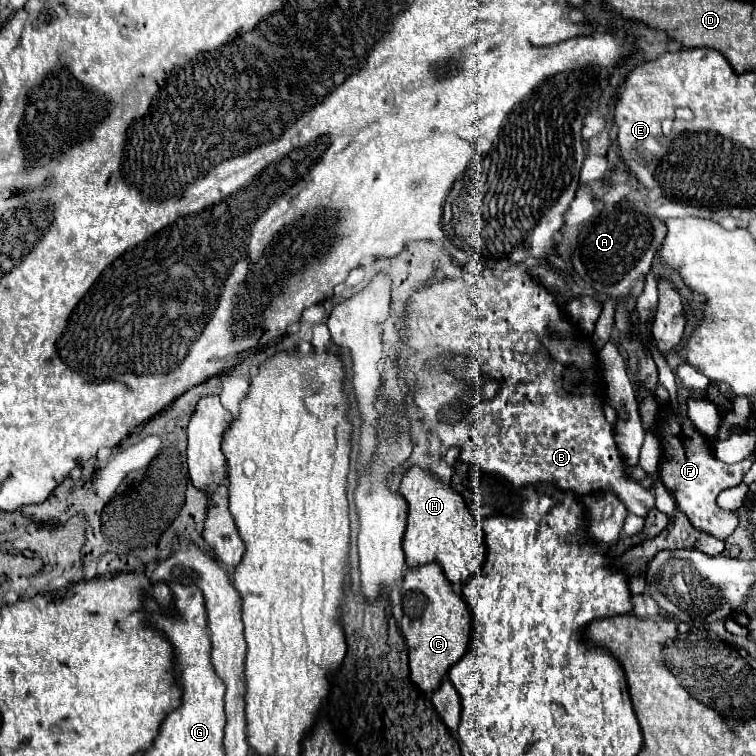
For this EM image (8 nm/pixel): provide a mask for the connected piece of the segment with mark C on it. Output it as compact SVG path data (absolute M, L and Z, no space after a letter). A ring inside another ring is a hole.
M425 564L417 568L407 568L401 586L403 596L403 620L401 632L409 646L409 668L411 680L423 692L435 692L441 686L441 680L447 676L449 668L461 660L467 652L473 620L471 608L463 596L455 594L449 580L445 578L439 564Z

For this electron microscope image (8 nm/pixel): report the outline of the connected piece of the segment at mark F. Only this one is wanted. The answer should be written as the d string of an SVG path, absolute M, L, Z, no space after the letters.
M689 392L685 396L679 396L683 420L677 420L677 416L669 410L669 412L663 412L663 422L659 424L659 434L661 434L663 450L665 450L665 456L661 460L661 480L667 486L667 490L673 494L677 506L687 514L691 524L695 528L705 530L711 536L721 540L721 538L727 538L735 530L739 520L737 520L737 516L733 516L733 512L717 508L715 498L717 498L717 494L721 490L737 486L743 480L743 474L755 462L755 454L745 458L745 460L741 460L741 462L737 462L737 464L719 462L713 456L707 438L689 422L689 418L685 414L685 400L687 400L687 396L703 398L703 392Z

